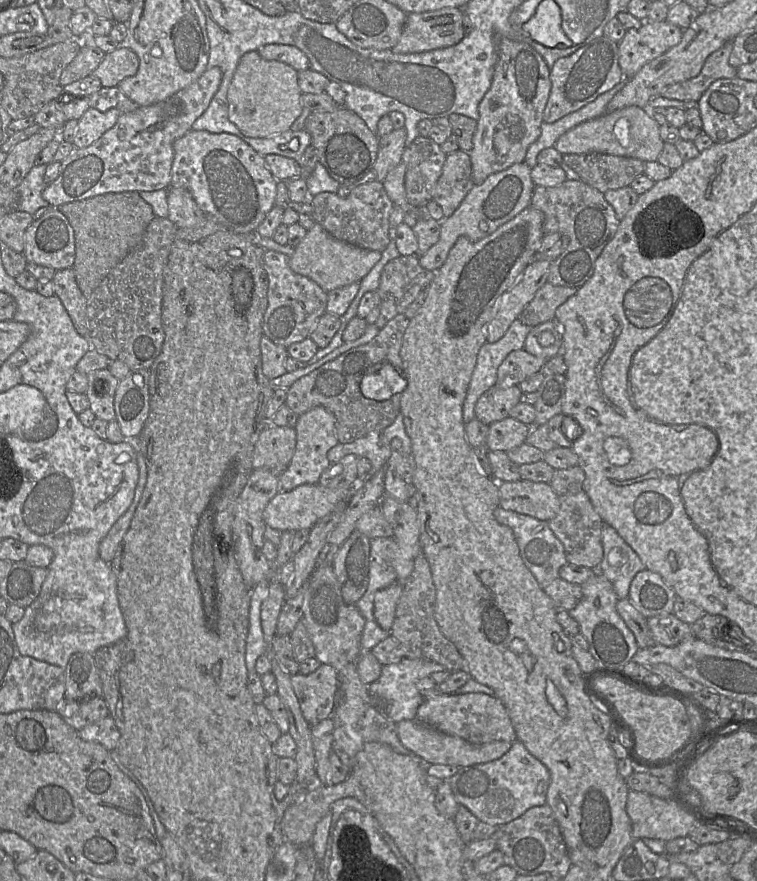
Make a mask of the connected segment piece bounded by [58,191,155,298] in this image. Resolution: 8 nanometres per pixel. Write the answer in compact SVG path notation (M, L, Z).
M137 191L98 195L65 203L58 209L73 228L75 260L72 269L77 285L86 298L116 265L141 244L147 226L155 218L152 207Z

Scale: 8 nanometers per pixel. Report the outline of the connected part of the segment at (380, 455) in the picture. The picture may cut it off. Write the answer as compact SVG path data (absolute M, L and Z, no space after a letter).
M401 412L383 431L371 431L351 443L338 443L328 451L327 458L330 463L338 463L348 454L367 458L371 463L371 469L365 476L358 477L358 484L364 484L388 461L392 453L391 440L393 438L399 438L402 441L402 447L399 450L402 455L412 454L411 440L405 430Z

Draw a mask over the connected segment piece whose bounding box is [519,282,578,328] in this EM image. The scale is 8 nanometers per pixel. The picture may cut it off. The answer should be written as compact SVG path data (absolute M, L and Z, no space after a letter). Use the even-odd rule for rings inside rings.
M545 283L524 307L519 316L520 321L533 328L541 323L554 320L556 309L574 295L577 289Z

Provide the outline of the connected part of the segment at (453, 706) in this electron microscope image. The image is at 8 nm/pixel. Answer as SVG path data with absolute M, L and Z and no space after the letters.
M431 677L419 680L417 688L424 697L423 703L417 710L416 719L419 722L473 744L499 740L512 743L517 740L512 721L499 698L481 692L443 694Z

